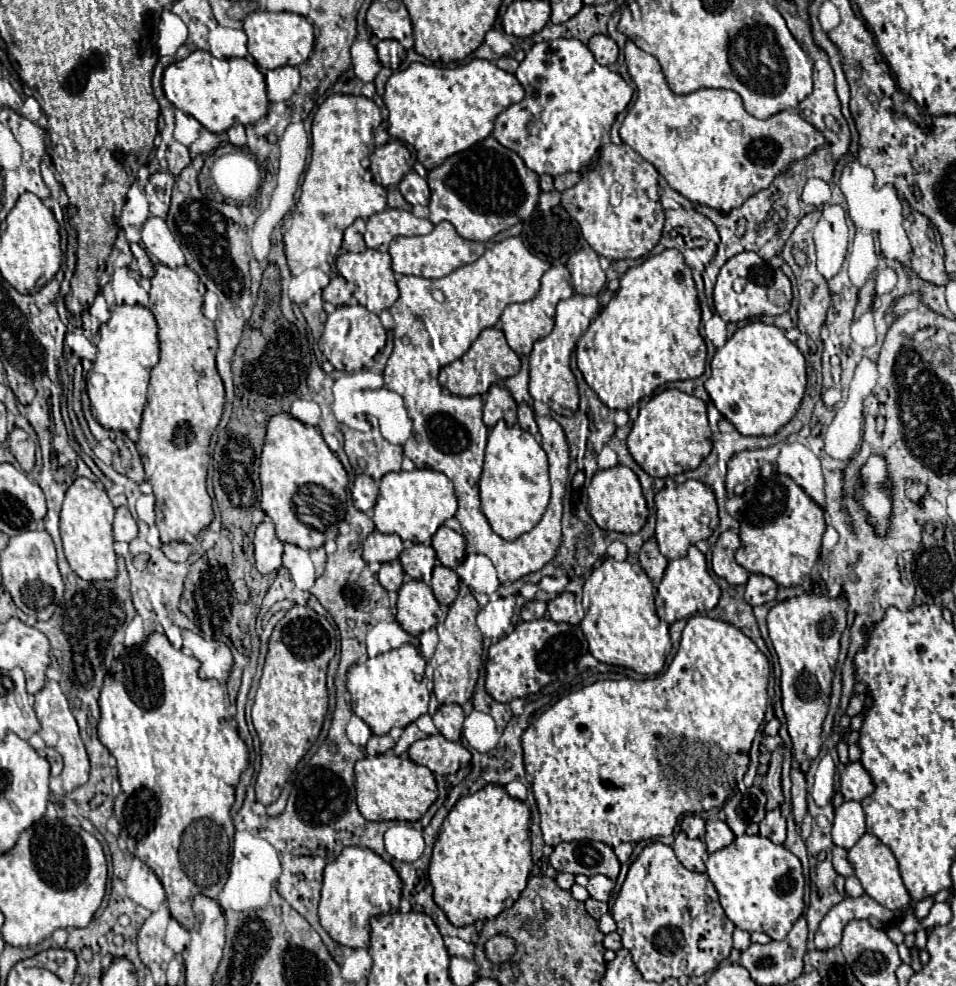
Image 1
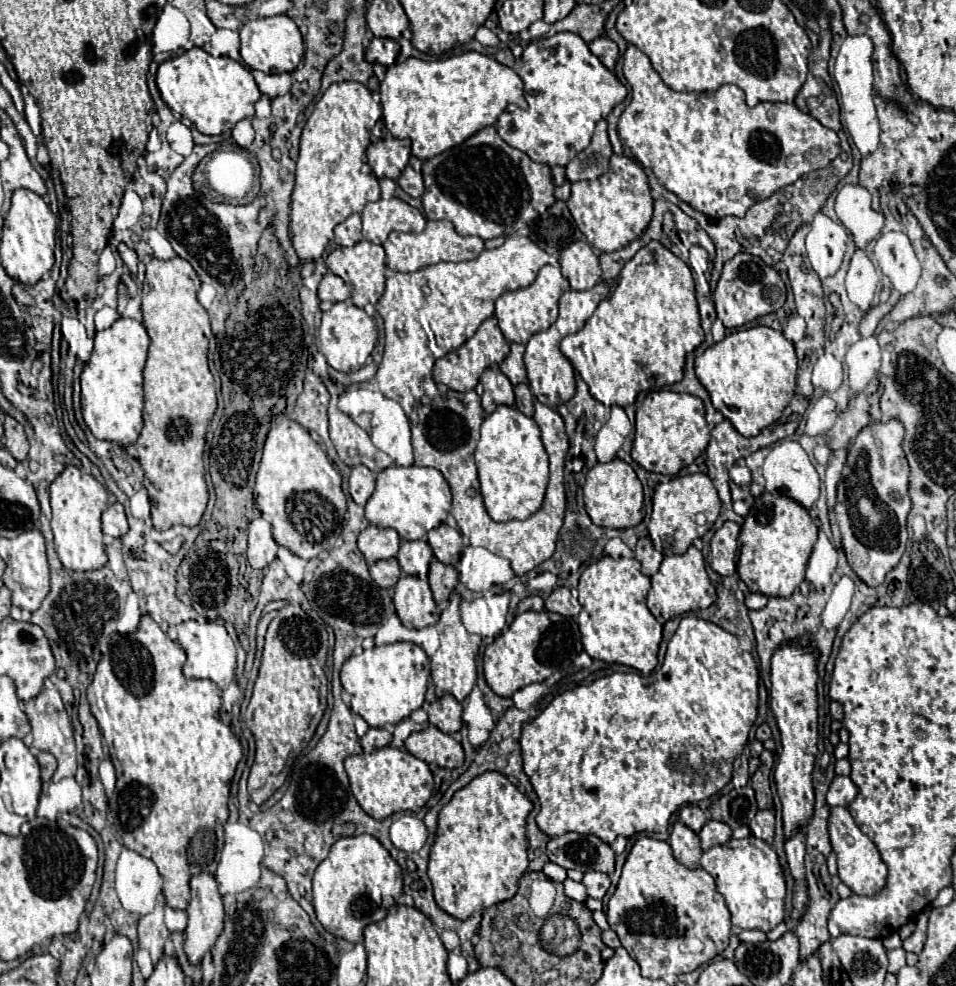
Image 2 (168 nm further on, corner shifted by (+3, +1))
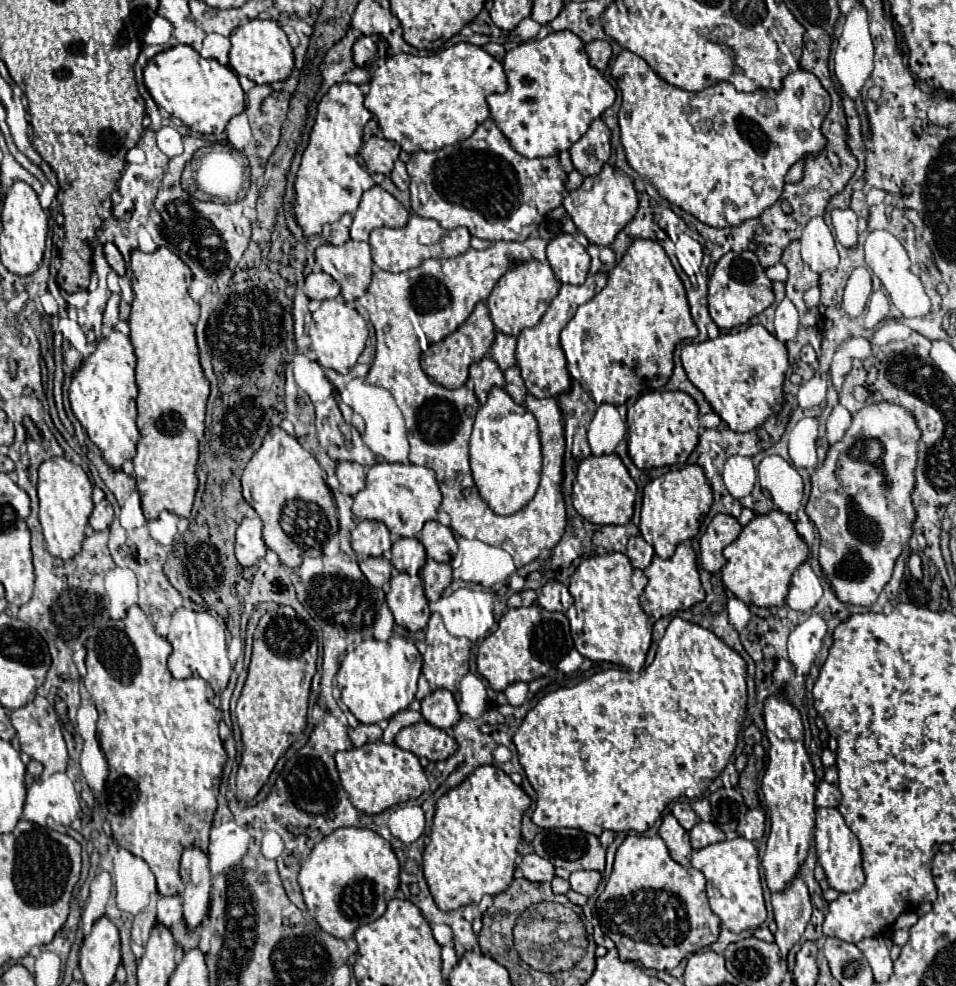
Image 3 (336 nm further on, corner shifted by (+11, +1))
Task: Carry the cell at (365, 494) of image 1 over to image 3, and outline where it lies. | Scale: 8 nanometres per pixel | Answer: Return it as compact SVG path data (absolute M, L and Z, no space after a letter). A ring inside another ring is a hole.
M339 462L337 478L341 484L341 492L347 496L355 496L365 488L365 468L357 462Z

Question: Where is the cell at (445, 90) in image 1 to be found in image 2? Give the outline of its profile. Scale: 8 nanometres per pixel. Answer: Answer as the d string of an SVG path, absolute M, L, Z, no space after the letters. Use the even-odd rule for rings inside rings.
M463 52L457 56L449 56L445 60L419 60L419 58L407 58L401 64L393 64L387 68L387 76L381 82L381 108L383 108L383 120L387 130L395 138L409 138L413 154L421 160L433 158L475 132L479 132L485 126L491 126L497 122L499 114L509 106L521 106L525 108L523 98L523 80L509 68L499 64L495 58L479 54L479 52Z

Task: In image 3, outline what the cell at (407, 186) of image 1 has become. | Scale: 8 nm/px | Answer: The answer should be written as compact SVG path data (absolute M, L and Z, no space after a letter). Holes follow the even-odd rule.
M401 160L395 162L395 168L393 168L393 172L391 172L391 180L393 180L393 184L395 184L399 190L403 190L403 192L409 190L411 178L409 178L409 174L407 174L407 170L405 170L405 164L403 164Z

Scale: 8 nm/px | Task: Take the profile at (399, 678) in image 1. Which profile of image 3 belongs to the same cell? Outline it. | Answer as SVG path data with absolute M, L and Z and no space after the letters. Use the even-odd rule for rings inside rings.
M391 636L387 642L375 638L363 640L359 648L349 652L339 668L339 690L343 704L353 712L361 724L375 724L389 720L401 710L407 710L417 692L417 678L421 674L421 654L415 644L401 636Z

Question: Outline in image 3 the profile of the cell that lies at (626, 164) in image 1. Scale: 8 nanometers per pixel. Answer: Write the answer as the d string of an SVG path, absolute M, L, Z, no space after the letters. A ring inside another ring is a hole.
M605 164L603 170L597 176L587 176L581 184L579 190L569 192L563 200L563 206L567 210L567 214L571 216L571 220L575 222L577 230L581 234L585 234L585 238L591 244L597 246L609 246L613 242L613 238L633 220L633 216L637 214L639 208L639 196L635 192L633 180L619 170L617 166L609 166Z

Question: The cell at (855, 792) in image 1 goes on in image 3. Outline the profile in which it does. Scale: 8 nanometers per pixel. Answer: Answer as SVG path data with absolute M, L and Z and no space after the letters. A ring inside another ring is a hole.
M821 782L817 786L817 794L815 794L815 806L833 806L837 808L841 802L841 790L835 784L829 782Z

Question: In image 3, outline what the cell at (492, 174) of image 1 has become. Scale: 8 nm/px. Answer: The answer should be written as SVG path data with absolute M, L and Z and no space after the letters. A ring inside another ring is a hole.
M487 118L471 138L445 146L437 152L415 152L407 162L411 176L411 206L417 216L433 218L447 230L465 226L471 236L497 242L515 238L505 222L521 206L531 204L541 216L561 206L567 196L563 182L565 172L559 166L557 156L553 158L525 158L515 152L507 138L497 130L495 122ZM457 148L457 150L455 150ZM419 184L427 186L429 200L423 204L417 198Z

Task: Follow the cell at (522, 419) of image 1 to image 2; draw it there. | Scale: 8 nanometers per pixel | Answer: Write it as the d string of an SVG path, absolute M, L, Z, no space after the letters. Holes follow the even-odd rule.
M527 384L515 386L515 406L525 416L531 416L533 414L533 394L531 394L531 390L529 390Z

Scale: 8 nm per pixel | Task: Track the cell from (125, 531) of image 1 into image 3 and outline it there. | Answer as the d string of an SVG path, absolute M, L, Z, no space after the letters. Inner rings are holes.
M101 500L95 508L93 508L93 514L89 518L89 526L95 530L95 532L103 532L103 530L109 530L113 522L113 506L107 502L107 500Z

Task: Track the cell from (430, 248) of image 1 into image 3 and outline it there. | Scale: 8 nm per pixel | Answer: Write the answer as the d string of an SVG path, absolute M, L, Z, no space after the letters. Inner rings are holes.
M415 214L409 218L405 228L397 228L397 230L395 228L379 228L379 230L373 230L373 234L369 238L373 262L381 270L389 270L389 272L405 272L405 270L417 268L427 258L461 256L469 250L469 242L471 242L471 234L467 228L445 230L439 222L429 220L429 218L421 218Z

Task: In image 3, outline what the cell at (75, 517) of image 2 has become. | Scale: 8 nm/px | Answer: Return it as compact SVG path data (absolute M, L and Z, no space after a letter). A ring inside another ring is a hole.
M49 458L39 466L39 522L43 526L45 546L51 556L69 560L81 552L89 514L93 512L93 484L85 470L65 458Z

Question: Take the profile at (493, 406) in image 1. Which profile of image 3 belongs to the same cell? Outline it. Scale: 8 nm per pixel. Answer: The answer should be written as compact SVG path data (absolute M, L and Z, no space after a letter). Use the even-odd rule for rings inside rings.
M483 358L479 362L473 362L469 368L469 380L475 384L475 396L477 396L479 404L487 402L487 394L493 386L497 386L497 388L505 386L503 372L499 370L499 366L491 358Z

